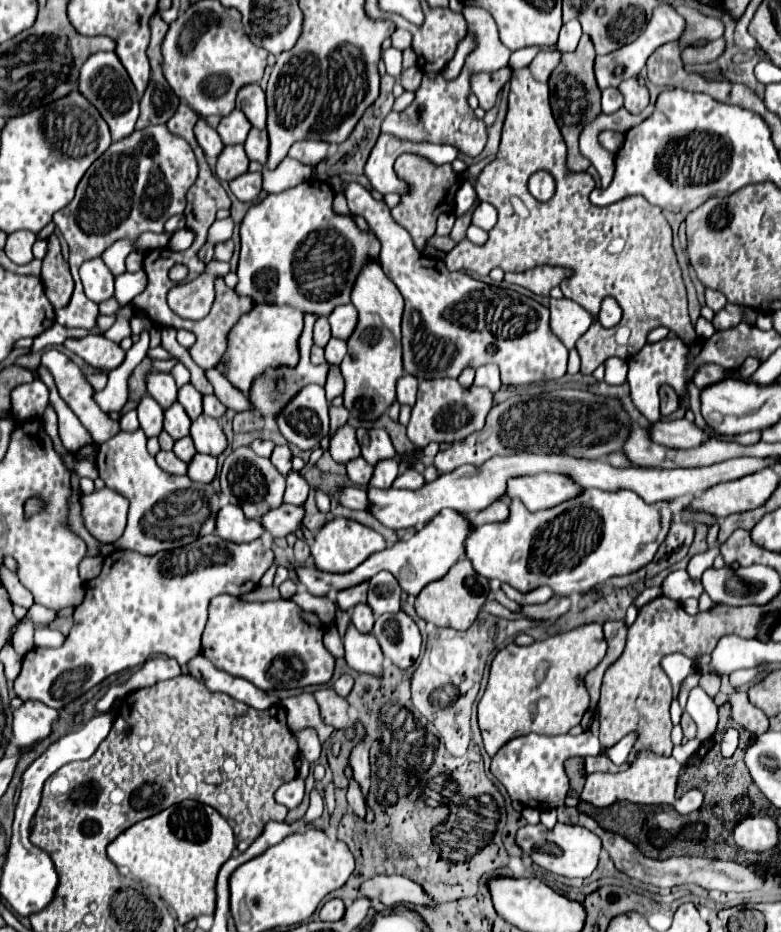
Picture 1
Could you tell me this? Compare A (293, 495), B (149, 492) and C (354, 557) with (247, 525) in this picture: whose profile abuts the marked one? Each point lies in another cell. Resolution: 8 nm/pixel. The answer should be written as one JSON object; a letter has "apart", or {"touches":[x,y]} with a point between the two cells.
{"A":"apart","B":{"touches":[216,517]},"C":"apart"}

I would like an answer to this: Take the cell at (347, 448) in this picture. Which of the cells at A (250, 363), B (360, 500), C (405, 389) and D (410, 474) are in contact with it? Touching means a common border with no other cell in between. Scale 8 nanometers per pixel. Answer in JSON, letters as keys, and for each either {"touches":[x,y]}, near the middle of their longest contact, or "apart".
{"A":"apart","B":"apart","C":"apart","D":"apart"}

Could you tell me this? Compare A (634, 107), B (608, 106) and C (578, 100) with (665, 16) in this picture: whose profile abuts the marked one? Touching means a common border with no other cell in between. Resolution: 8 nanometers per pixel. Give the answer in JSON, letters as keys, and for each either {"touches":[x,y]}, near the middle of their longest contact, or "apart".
{"A":{"touches":[626,78]},"B":{"touches":[609,87]},"C":{"touches":[595,75]}}

